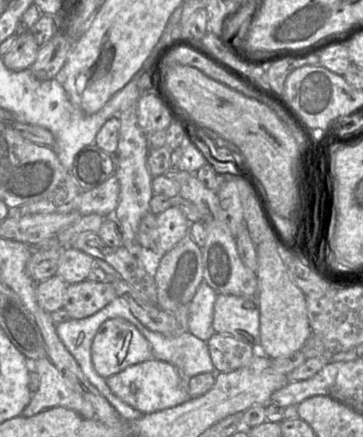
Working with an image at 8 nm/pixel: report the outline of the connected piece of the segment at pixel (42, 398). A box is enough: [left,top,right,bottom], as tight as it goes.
[22,357,96,419]

